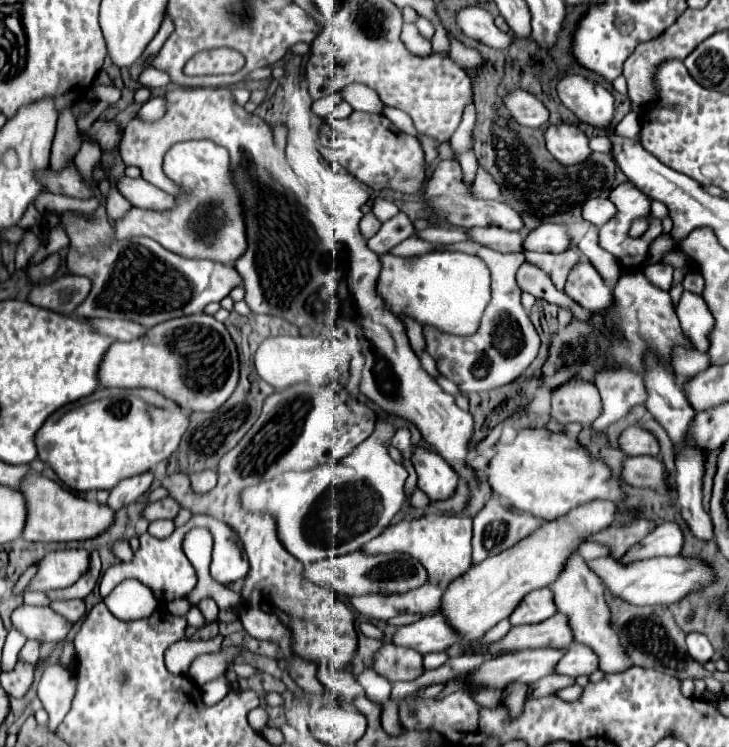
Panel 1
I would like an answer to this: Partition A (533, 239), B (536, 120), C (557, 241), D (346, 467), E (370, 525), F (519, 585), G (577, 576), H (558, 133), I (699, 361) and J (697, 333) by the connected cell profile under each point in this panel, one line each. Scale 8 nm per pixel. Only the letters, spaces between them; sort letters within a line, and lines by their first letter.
A C
B
D E
F
G
H
I
J

